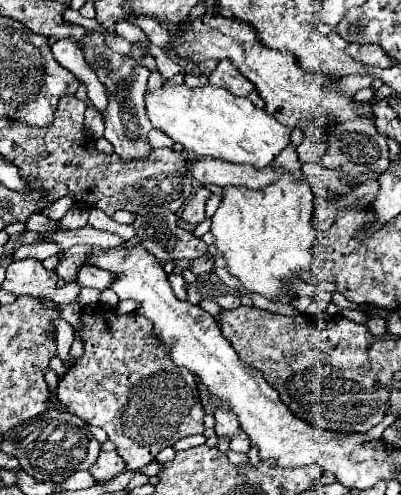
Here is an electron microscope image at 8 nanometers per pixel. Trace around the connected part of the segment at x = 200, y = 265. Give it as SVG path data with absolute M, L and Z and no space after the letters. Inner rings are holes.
M204 254L204 256L200 256L198 260L194 260L194 264L192 264L190 270L192 270L196 276L206 274L206 272L212 272L212 270L214 270L214 262L210 260L210 254Z

